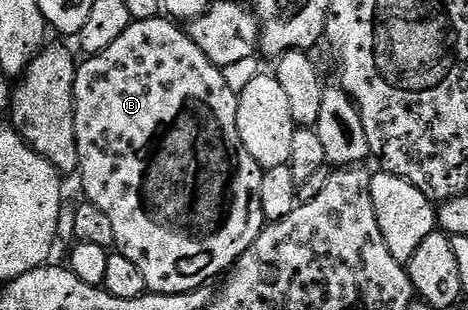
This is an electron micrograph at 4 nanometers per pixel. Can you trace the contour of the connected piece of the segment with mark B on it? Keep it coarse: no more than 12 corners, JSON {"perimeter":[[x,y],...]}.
{"perimeter":[[170,18],[79,63],[76,176],[147,292],[233,268],[264,169]]}

